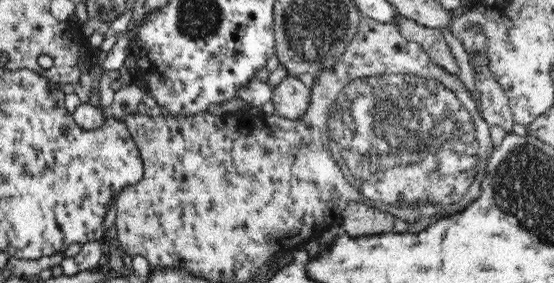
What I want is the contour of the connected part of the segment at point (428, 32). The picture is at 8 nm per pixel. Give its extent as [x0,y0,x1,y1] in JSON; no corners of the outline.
[396,16,460,74]

